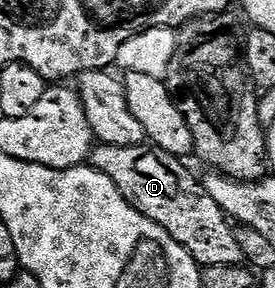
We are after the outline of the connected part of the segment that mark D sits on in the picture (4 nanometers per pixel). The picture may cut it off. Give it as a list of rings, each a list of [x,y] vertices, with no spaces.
[[[98,143],[90,153],[89,166],[94,167],[100,173],[104,173],[120,189],[120,193],[141,215],[148,217],[160,229],[164,229],[172,238],[186,250],[198,263],[199,268],[208,265],[236,265],[243,262],[240,253],[240,245],[234,236],[234,227],[228,216],[208,197],[205,186],[197,179],[183,160],[172,153],[164,153],[159,147],[143,145],[141,147],[129,147],[128,145],[108,145]]]

